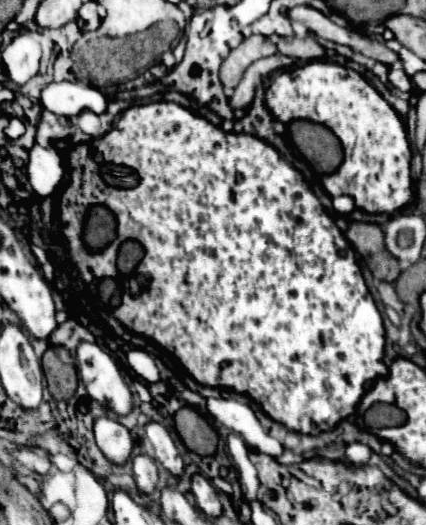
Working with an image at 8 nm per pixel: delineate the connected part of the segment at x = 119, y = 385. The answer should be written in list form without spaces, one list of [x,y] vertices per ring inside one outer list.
[[[82,341],[76,351],[76,363],[78,375],[92,399],[118,415],[132,411],[132,393],[124,380],[122,367],[103,347]]]

